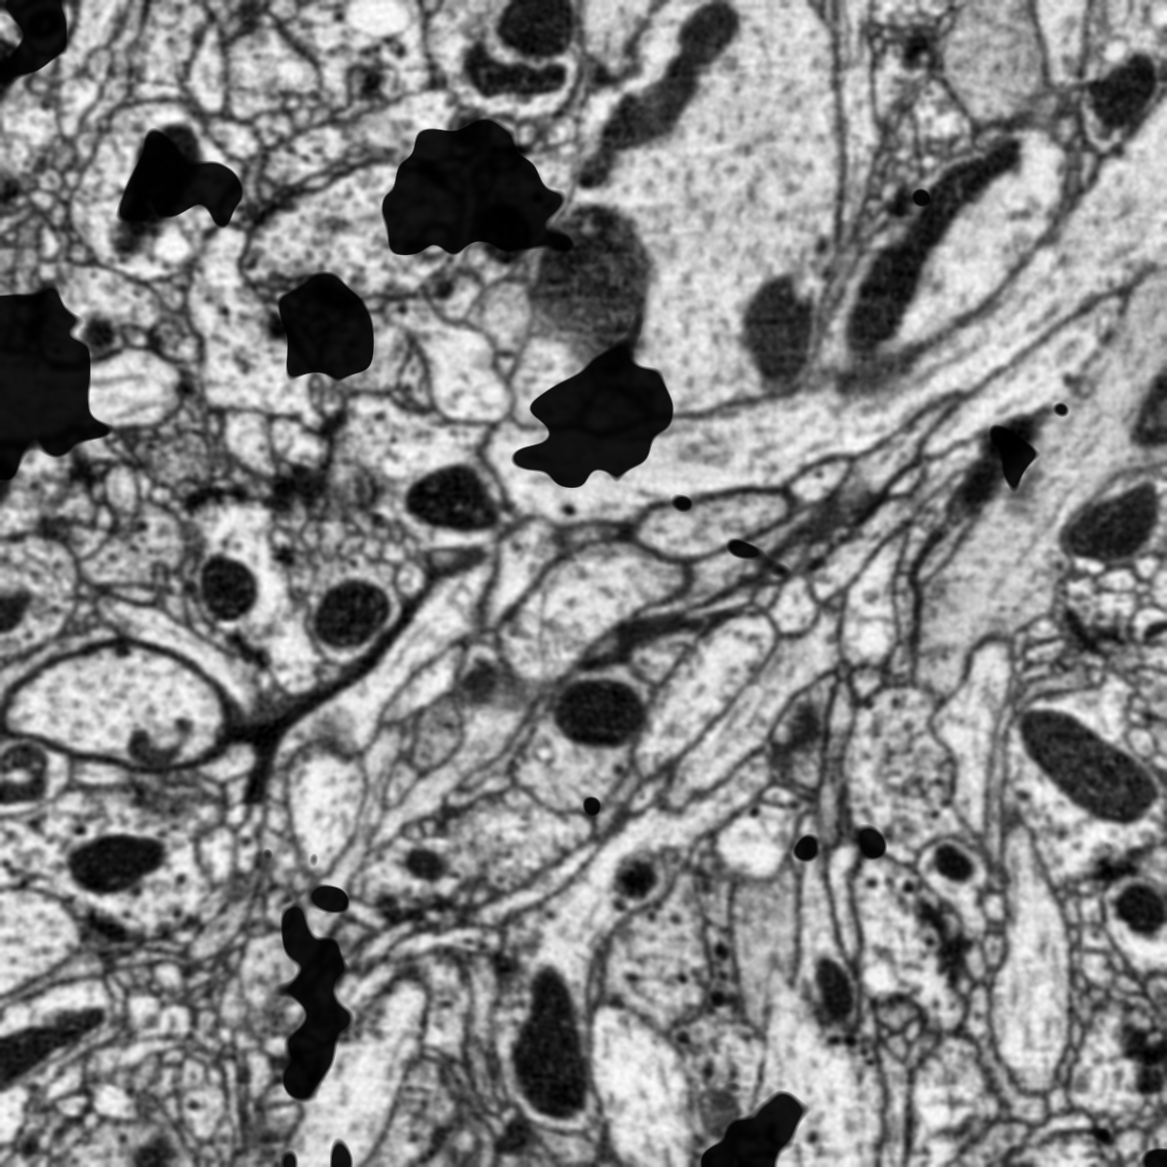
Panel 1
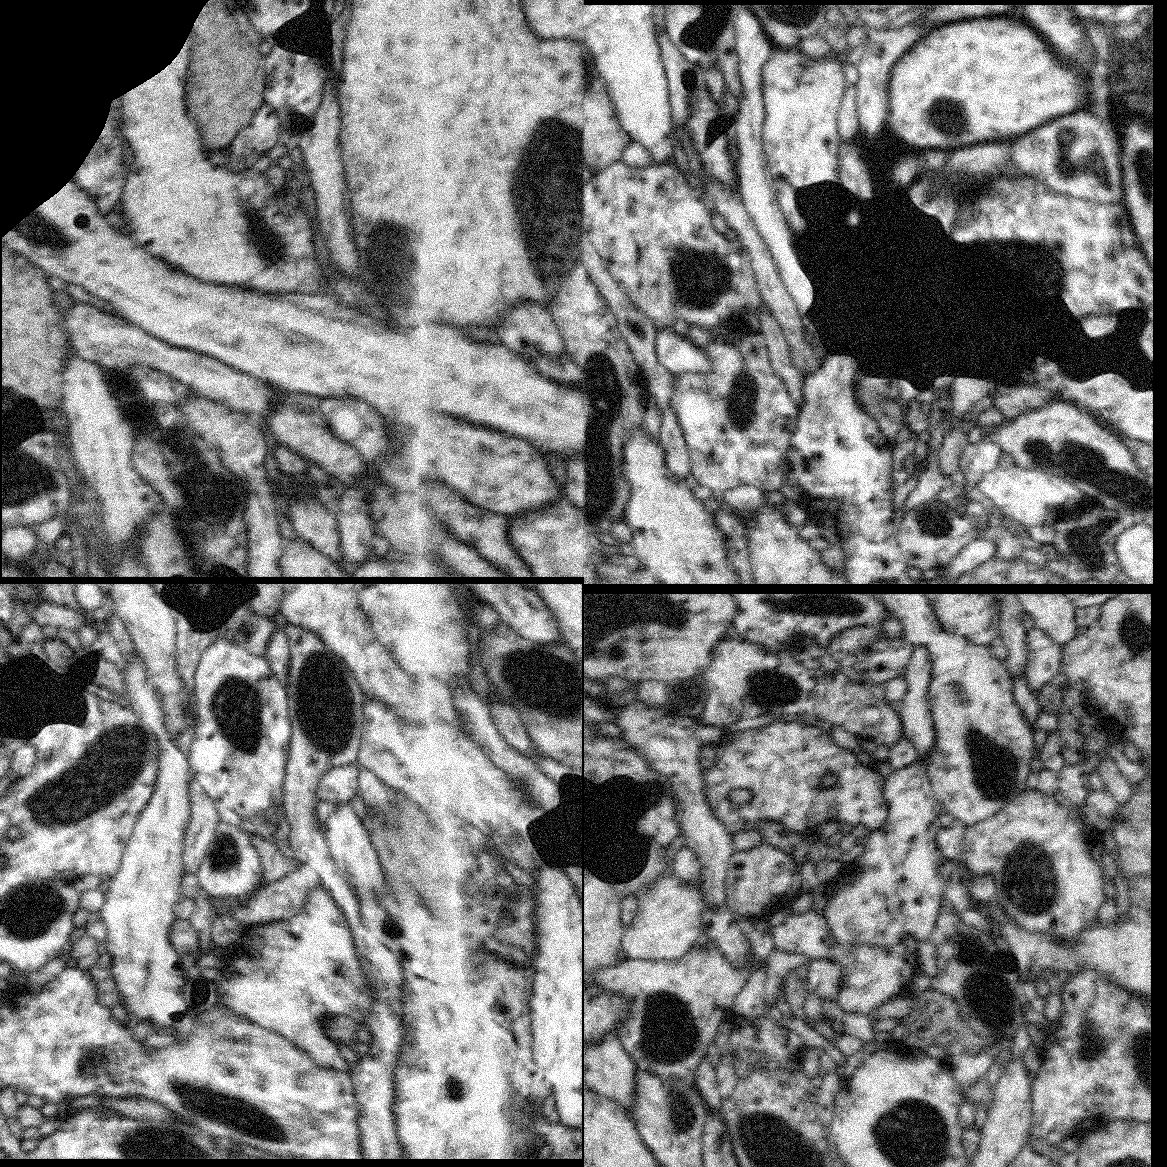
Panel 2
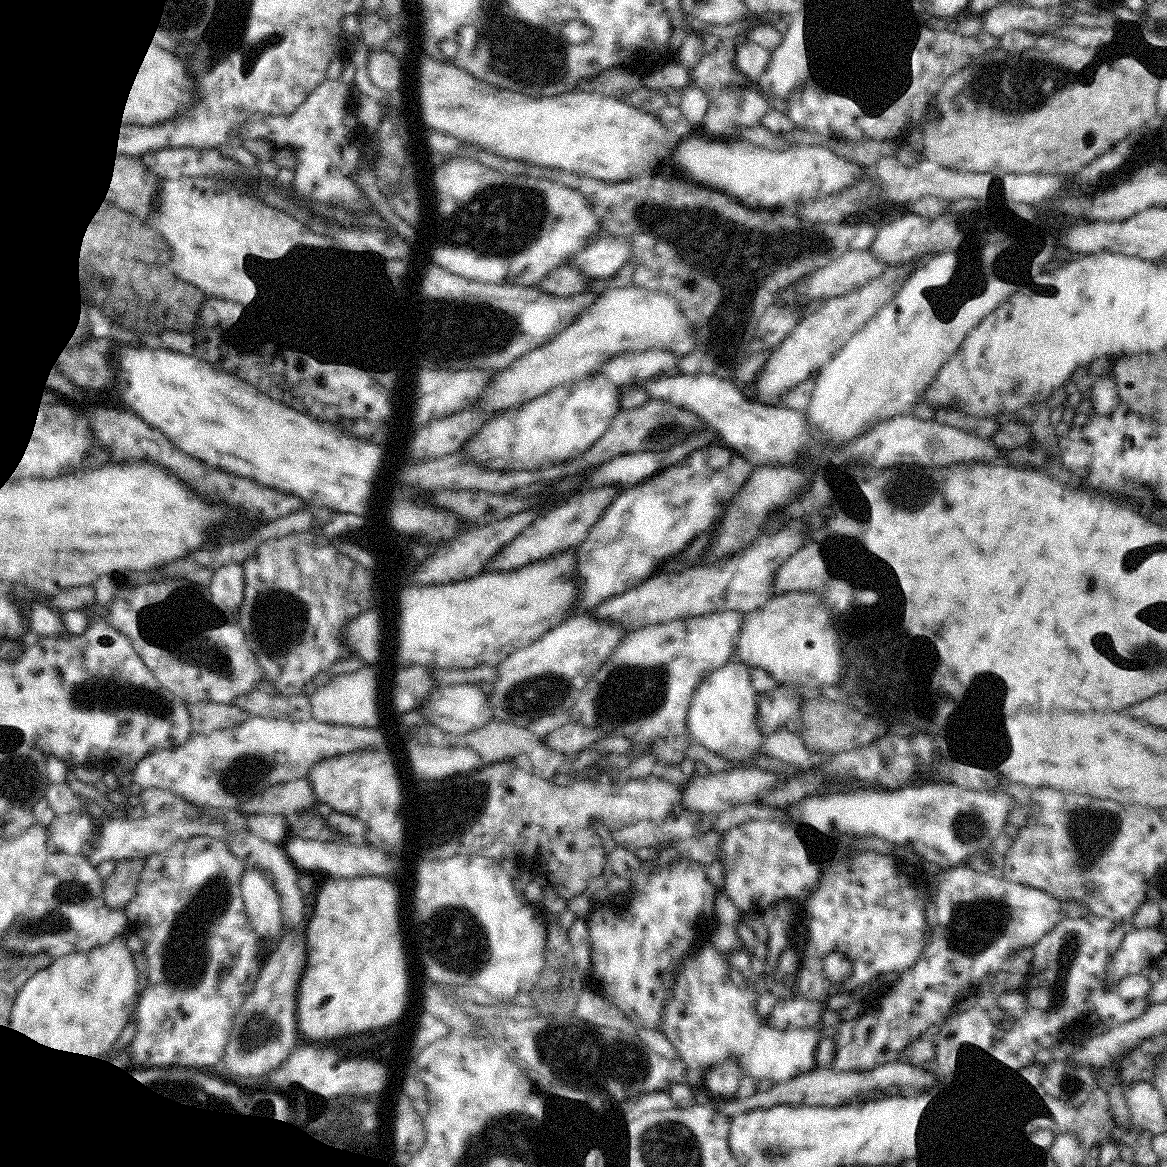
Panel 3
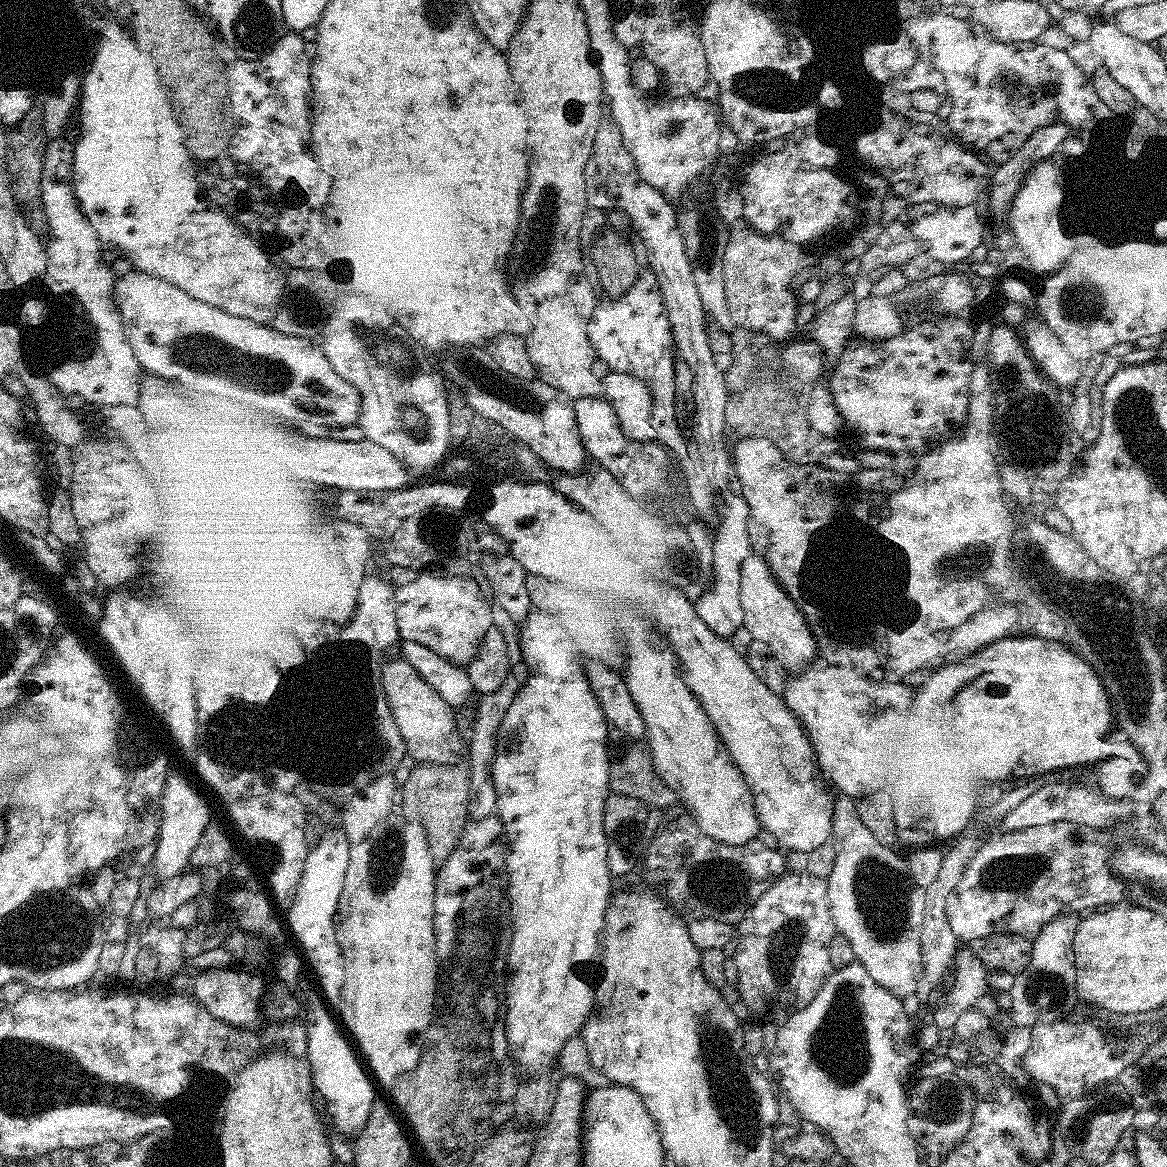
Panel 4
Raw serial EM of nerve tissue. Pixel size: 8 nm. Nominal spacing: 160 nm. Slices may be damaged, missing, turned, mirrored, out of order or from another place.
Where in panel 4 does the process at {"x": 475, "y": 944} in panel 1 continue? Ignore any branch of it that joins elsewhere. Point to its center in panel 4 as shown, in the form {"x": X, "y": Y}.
{"x": 712, "y": 934}

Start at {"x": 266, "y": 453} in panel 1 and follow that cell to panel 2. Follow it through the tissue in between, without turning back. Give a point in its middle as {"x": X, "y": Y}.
{"x": 871, "y": 972}

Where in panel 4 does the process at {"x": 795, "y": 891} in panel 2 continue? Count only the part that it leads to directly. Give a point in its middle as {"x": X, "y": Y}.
{"x": 760, "y": 272}

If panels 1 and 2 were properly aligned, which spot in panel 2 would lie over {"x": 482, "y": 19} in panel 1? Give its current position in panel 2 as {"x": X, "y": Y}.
{"x": 675, "y": 598}

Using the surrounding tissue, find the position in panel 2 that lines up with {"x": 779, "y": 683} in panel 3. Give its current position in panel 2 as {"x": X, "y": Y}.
{"x": 615, "y": 904}

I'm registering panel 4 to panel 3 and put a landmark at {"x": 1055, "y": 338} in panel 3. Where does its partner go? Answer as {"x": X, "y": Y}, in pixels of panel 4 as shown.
{"x": 188, "y": 228}

